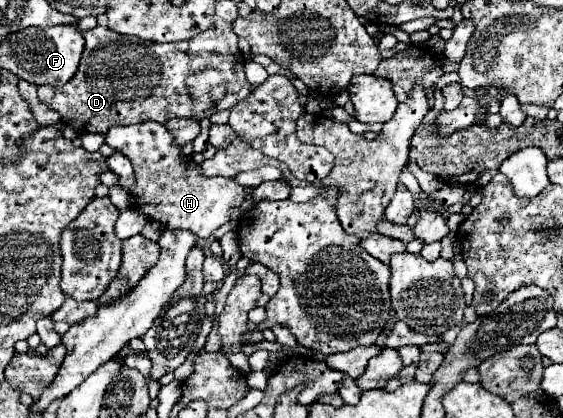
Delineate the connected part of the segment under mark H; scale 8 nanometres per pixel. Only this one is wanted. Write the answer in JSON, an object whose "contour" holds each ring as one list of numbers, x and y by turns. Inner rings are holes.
{"contour":[[144,121,126,127,112,127,106,133,106,143,124,153,134,165,136,183,128,191,130,203,152,221,158,221,164,229,188,229,200,239,208,239,218,227,230,221,230,209,244,201,242,185,232,179,206,177,194,155,184,155,180,145,174,145,174,137,164,125]]}

